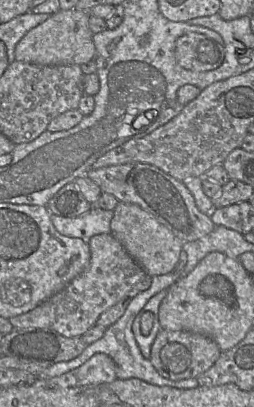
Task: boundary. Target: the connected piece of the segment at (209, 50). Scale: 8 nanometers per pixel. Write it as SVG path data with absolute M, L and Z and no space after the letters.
M190 32L179 37L175 49L178 64L190 71L214 70L224 61L224 44L218 44L207 36Z

